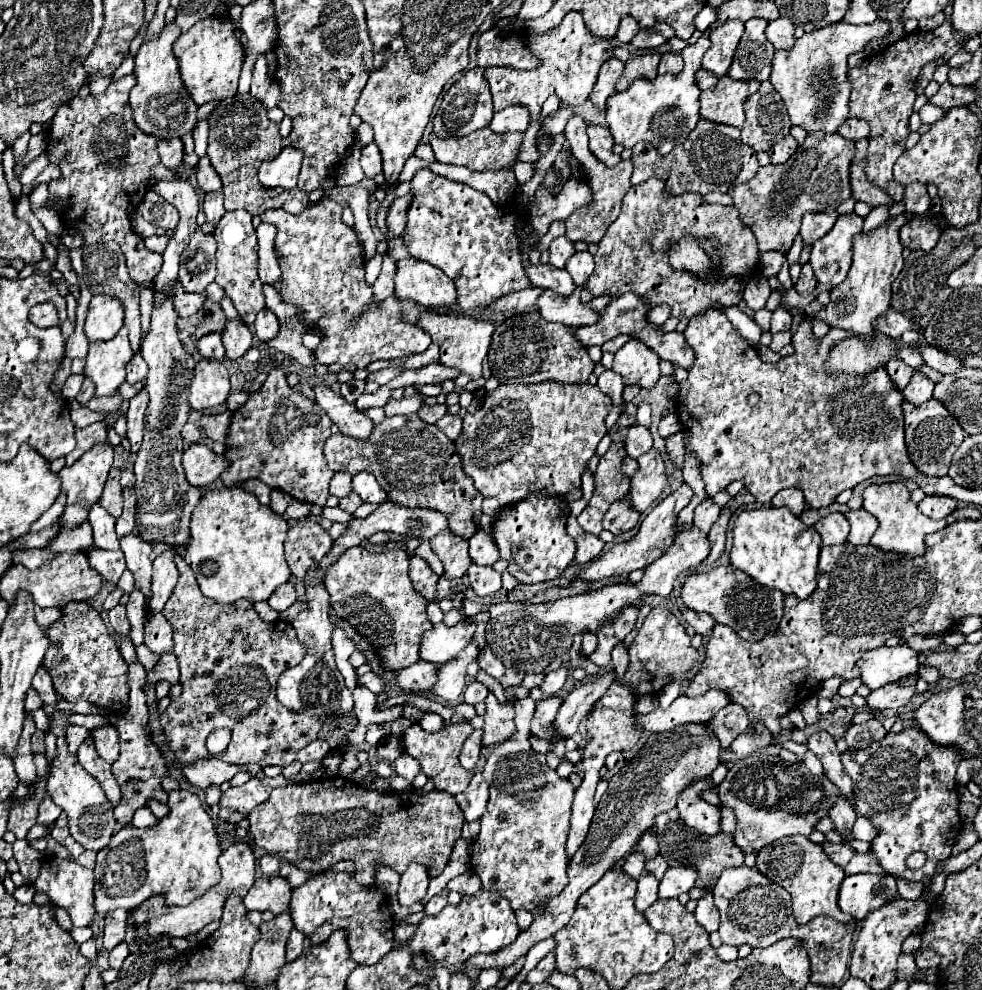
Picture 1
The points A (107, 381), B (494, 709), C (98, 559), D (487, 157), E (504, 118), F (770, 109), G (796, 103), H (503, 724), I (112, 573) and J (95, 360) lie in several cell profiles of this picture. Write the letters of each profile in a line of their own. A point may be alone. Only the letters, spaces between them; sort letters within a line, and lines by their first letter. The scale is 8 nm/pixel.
A J
B H
C I
D
E
F
G

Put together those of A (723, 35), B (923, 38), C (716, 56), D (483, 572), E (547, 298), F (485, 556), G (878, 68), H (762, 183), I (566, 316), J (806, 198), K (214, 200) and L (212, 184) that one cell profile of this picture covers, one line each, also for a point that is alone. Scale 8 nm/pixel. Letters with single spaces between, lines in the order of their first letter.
A C
B G
D
E I
F
H J
K
L

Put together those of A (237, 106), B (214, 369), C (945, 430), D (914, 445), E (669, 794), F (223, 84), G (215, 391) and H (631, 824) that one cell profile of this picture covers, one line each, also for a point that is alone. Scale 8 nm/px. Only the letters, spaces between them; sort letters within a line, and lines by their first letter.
A
B G
C D
E H
F

